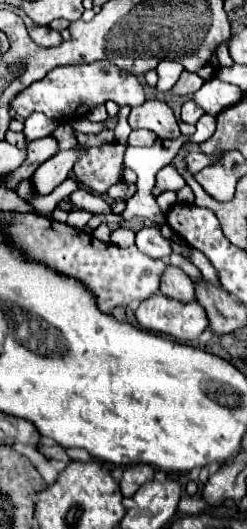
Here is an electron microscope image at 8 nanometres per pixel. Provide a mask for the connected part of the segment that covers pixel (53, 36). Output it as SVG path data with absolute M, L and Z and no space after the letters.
M24 17L26 21L26 27L28 27L28 33L32 37L34 43L38 43L40 47L54 47L54 45L60 45L62 43L62 37L58 31L50 29L50 27L40 27L40 25L34 25L28 17Z

